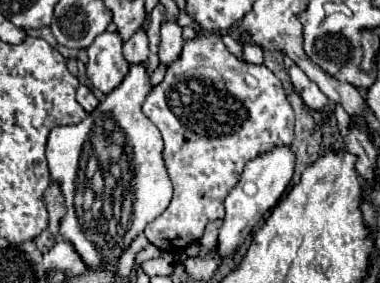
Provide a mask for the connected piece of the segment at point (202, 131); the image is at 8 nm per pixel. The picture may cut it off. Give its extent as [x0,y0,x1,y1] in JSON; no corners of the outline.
[142,33,294,253]

